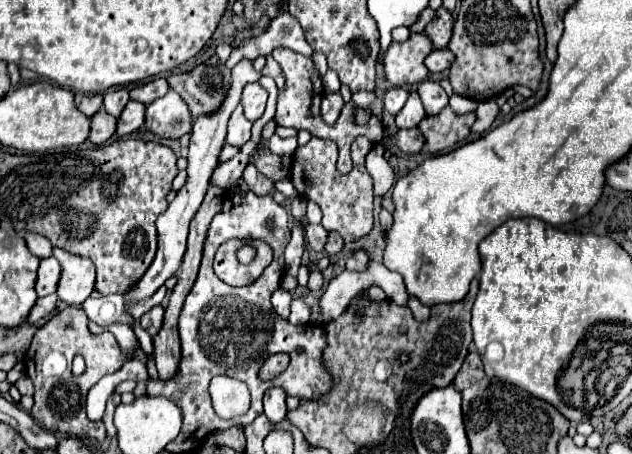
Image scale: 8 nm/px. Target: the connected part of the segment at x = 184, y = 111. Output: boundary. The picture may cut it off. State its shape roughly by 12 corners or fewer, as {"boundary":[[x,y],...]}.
{"boundary":[[169,90],[147,106],[145,126],[157,136],[191,132],[183,98]]}

